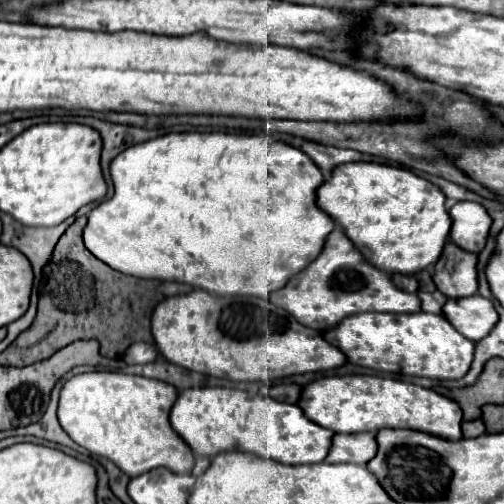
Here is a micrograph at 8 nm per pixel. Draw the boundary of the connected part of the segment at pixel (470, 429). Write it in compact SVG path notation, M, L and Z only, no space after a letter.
M475 419L475 421L463 421L461 423L461 429L463 429L463 437L479 437L485 433L485 425L481 419Z

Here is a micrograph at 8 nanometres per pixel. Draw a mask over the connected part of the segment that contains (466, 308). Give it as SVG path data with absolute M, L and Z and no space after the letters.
M481 295L447 299L447 303L443 305L443 315L461 335L471 339L473 343L489 335L499 319L493 303Z

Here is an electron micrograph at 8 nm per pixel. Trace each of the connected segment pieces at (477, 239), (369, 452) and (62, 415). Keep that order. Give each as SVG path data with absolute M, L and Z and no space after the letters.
M457 201L449 209L449 215L453 219L451 241L465 251L481 253L491 229L489 213L479 203Z
M335 435L325 463L355 463L365 465L377 453L375 435Z
M93 371L81 373L65 381L59 393L59 409L57 417L63 431L89 453L105 457L113 461L123 473L129 477L141 475L143 471L151 471L155 467L167 467L175 473L191 473L195 465L195 457L185 441L171 429L169 425L169 411L177 399L177 389L169 383L159 383L157 379L125 375L125 373L107 373L107 371Z

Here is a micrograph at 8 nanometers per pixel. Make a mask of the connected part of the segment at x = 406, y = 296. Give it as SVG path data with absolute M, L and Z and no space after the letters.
M337 225L327 237L321 255L299 275L295 275L283 289L269 295L271 303L291 311L299 323L305 327L325 331L335 327L341 319L363 313L363 311L383 311L383 313L417 313L421 301L417 295L397 289L389 275L369 265L357 247L347 239L343 229Z

